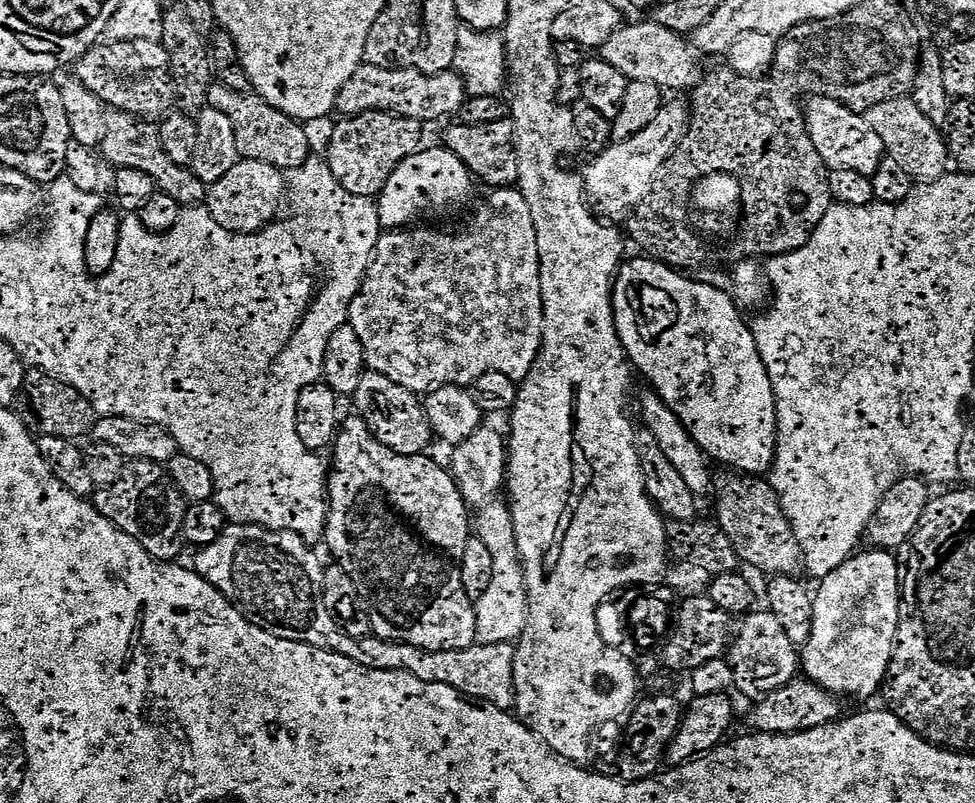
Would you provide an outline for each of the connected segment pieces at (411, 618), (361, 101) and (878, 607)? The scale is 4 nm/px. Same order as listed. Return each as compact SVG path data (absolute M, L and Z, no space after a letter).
M359 414L341 423L334 441L334 451L330 456L330 471L328 473L328 525L324 528L325 537L336 536L335 563L341 566L361 564L361 568L353 567L352 576L360 585L364 599L368 601L368 609L372 615L372 631L379 639L394 640L397 644L418 646L427 652L445 652L446 650L466 650L476 643L476 605L473 597L468 597L464 589L464 555L468 552L468 512L469 505L464 502L464 495L447 467L444 468L436 460L431 460L425 454L403 456L378 442L378 438L366 426L366 422Z
M363 63L340 91L336 112L344 118L367 112L389 112L391 116L405 116L421 122L447 121L452 118L447 116L454 115L468 99L468 87L455 70L438 74L438 78L429 78L418 70L382 70L382 66Z
M867 550L853 554L834 574L819 581L814 595L814 626L808 643L802 648L802 672L809 680L835 696L868 700L885 687L888 667L896 649L896 635L900 629L900 593L902 568L891 551Z

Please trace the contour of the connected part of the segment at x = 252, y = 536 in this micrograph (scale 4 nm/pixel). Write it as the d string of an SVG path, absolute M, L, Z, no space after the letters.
M229 523L218 542L208 544L195 553L194 570L203 580L209 580L254 626L290 642L306 642L310 646L324 648L328 645L332 615L330 610L326 610L324 601L325 565L320 564L319 558L312 552L315 551L310 545L293 532L275 532L256 524Z

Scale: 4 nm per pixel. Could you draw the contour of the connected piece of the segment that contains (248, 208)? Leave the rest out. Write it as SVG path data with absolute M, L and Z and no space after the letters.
M241 159L234 166L234 170L230 174L226 174L221 181L211 185L208 189L208 198L206 207L210 210L210 214L214 218L214 222L218 222L218 226L222 226L231 232L260 232L263 228L268 227L277 219L276 204L286 200L286 180L283 175L278 174L278 169L270 166L266 162L258 162L257 160Z

